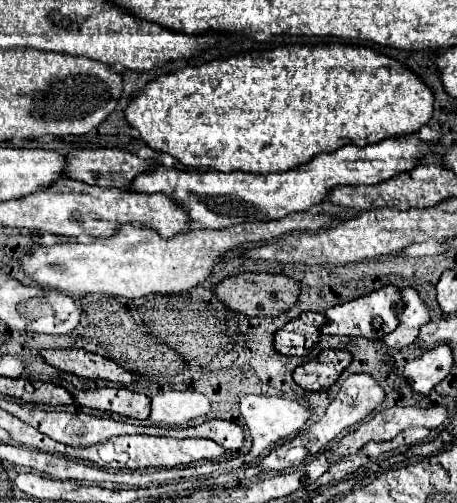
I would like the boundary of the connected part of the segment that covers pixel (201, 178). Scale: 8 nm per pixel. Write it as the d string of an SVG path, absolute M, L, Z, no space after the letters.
M415 135L383 139L379 143L357 147L353 143L325 155L317 155L305 165L289 169L285 173L255 175L243 171L181 171L175 167L165 167L153 163L149 173L139 173L129 185L137 193L163 193L181 201L189 209L189 217L203 225L205 229L223 229L245 221L269 221L281 219L295 211L307 211L309 207L327 199L327 193L337 185L373 185L391 179L399 171L409 171L415 167L417 159L435 151L437 143L421 143Z

